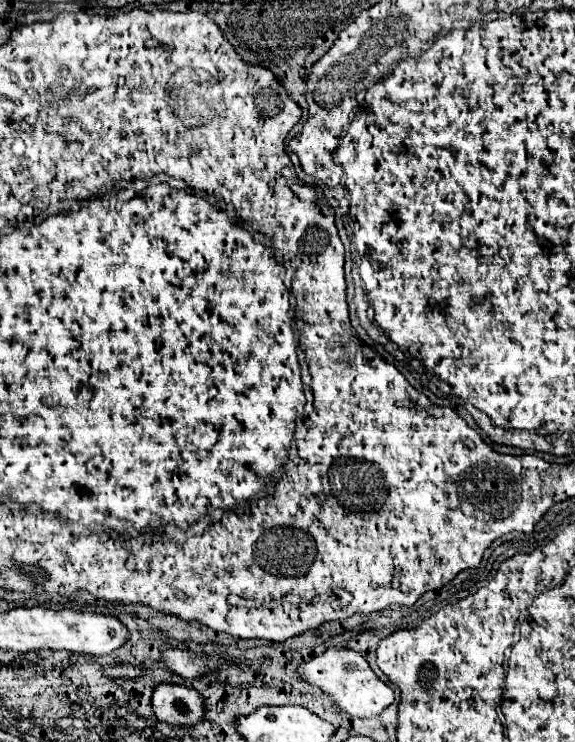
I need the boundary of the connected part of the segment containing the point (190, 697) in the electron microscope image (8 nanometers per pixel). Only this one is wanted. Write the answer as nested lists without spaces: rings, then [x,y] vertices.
[[[160,684],[152,696],[154,714],[158,720],[172,726],[196,726],[204,718],[202,696],[188,686]]]

